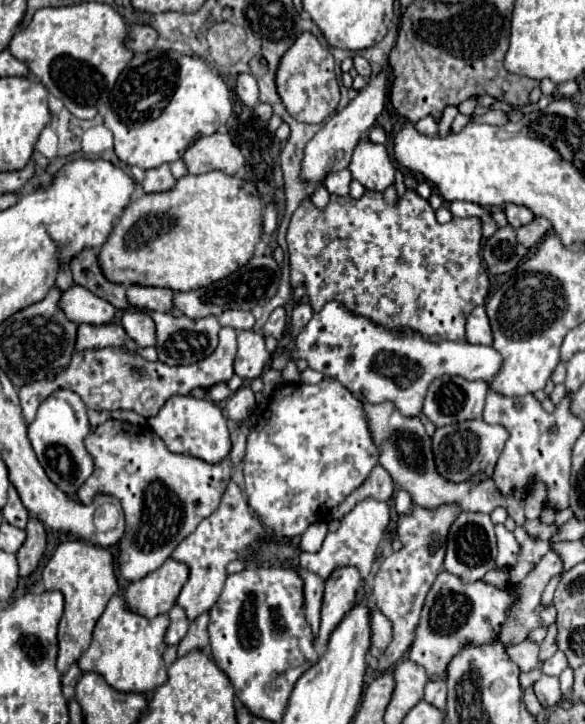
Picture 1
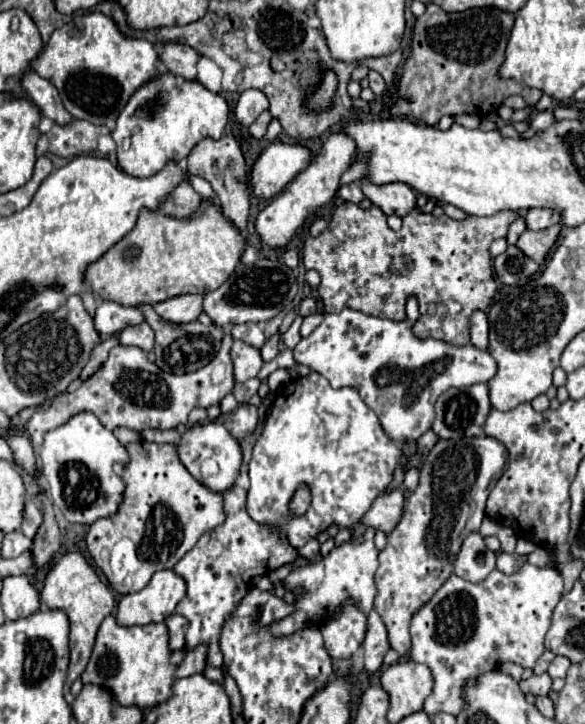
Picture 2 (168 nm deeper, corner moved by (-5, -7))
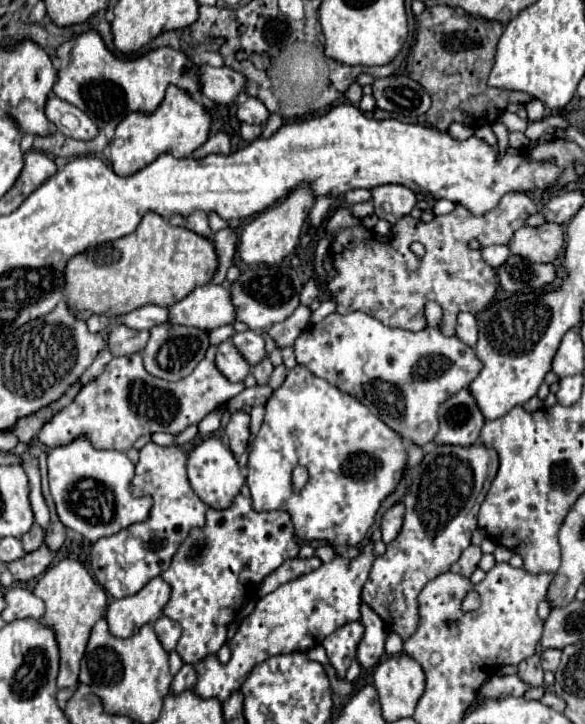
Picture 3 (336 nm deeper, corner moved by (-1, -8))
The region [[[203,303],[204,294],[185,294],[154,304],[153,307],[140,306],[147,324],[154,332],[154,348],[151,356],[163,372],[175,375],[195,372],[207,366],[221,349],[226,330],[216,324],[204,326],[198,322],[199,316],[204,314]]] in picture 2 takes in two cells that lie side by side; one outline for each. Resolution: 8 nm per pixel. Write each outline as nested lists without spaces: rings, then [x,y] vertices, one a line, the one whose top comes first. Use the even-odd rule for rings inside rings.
[[[185,294],[154,304],[152,308],[167,322],[187,324],[198,321],[204,314],[203,303],[204,294]]]
[[[141,305],[140,309],[145,315],[147,324],[154,332],[154,348],[151,356],[154,363],[163,372],[175,375],[195,372],[207,366],[221,349],[225,328],[216,324],[204,326],[198,321],[173,324],[173,322],[163,320],[151,306]]]

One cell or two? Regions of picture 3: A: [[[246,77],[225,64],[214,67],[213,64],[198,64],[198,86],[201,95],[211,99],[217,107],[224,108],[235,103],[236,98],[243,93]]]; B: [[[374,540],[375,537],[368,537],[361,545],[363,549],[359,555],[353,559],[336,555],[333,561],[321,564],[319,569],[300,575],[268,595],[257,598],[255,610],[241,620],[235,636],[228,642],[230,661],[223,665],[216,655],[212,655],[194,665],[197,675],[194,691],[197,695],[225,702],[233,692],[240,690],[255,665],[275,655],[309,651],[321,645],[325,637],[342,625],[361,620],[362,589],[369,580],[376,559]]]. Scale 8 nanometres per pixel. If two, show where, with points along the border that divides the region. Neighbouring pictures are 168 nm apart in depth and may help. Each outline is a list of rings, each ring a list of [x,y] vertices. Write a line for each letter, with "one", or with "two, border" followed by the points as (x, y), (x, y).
A: one
B: one

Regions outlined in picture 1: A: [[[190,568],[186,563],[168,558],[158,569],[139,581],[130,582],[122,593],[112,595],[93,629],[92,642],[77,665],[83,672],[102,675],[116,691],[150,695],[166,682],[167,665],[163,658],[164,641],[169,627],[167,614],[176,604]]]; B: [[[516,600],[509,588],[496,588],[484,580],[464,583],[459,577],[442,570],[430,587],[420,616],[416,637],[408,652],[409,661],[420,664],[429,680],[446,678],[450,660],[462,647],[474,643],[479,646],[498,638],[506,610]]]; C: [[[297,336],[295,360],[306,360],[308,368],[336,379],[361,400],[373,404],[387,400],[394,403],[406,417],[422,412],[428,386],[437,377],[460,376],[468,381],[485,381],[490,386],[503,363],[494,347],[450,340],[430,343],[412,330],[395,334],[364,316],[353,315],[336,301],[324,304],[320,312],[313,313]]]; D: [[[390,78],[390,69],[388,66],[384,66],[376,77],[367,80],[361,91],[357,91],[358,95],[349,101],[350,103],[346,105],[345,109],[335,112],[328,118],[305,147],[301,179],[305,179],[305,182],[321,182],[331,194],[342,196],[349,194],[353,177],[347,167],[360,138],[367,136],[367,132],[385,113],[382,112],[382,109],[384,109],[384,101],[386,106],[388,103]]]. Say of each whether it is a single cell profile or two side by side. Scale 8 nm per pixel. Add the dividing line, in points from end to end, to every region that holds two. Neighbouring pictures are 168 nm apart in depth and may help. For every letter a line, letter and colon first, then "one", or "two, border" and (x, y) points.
A: two, border (123, 592), (128, 606), (135, 612), (149, 619), (156, 615), (166, 615)
B: one
C: one
D: two, border (347, 168), (331, 171), (322, 182)

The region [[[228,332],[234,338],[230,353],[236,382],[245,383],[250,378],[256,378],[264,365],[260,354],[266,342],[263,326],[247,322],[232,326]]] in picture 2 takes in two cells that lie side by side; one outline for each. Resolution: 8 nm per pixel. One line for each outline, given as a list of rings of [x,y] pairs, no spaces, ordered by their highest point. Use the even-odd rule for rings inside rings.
[[[247,322],[236,324],[228,332],[234,340],[241,340],[257,349],[261,349],[266,342],[263,326],[260,323]]]
[[[234,340],[230,353],[236,382],[245,383],[250,378],[256,378],[264,365],[260,349],[241,340]]]

